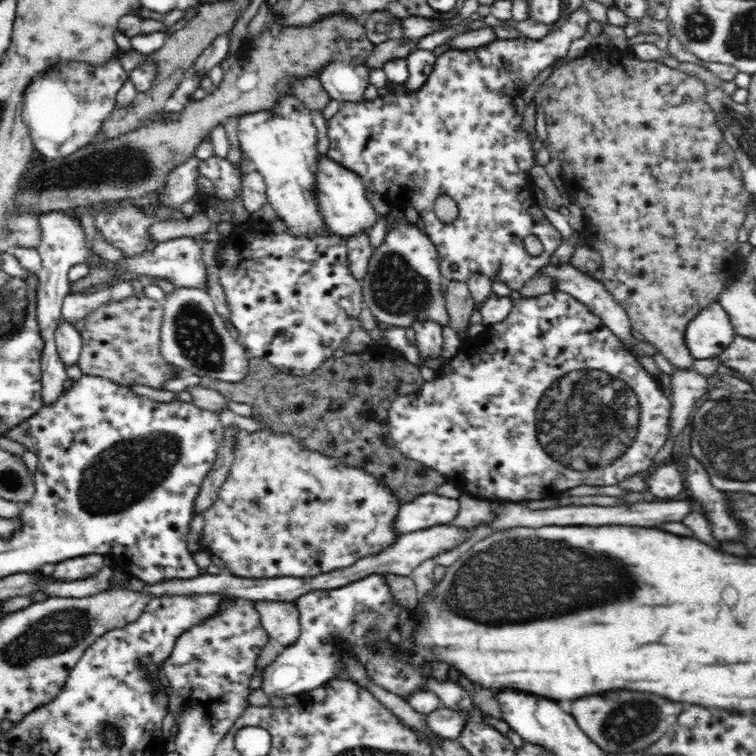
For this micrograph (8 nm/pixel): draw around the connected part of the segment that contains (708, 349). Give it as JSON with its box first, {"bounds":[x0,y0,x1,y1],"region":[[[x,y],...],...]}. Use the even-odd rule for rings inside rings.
{"bounds":[685,301,736,360],"region":[[[716,301],[690,320],[685,343],[695,359],[704,360],[721,355],[736,336],[728,313]]]}

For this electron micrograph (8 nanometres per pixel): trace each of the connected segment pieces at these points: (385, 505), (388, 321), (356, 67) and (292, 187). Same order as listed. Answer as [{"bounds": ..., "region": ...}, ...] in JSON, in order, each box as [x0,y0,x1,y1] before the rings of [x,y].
[{"bounds":[199,428,402,578],"region":[[[263,428],[251,433],[243,433],[240,436],[238,448],[233,450],[234,460],[229,466],[226,480],[219,488],[217,497],[212,506],[203,512],[204,527],[199,544],[200,550],[208,552],[210,555],[216,555],[224,561],[229,573],[233,575],[248,578],[278,578],[278,577],[313,577],[320,573],[330,572],[336,569],[343,569],[353,565],[359,558],[366,555],[375,555],[382,549],[389,547],[389,544],[395,543],[400,536],[399,532],[393,530],[393,522],[397,515],[402,501],[392,491],[391,487],[383,485],[366,471],[343,465],[336,457],[326,456],[316,451],[310,451],[301,446],[292,433],[277,433],[270,429]]]},{"bounds":[361,206,450,328],"region":[[[391,206],[397,226],[387,232],[384,244],[373,250],[364,278],[361,281],[364,306],[370,309],[382,327],[410,328],[415,322],[431,320],[443,327],[450,317],[446,310],[444,285],[446,280],[439,267],[439,254],[422,226],[410,224],[404,216],[404,208]]]},{"bounds":[316,61,369,103],"region":[[[332,61],[316,78],[332,99],[357,103],[363,100],[364,90],[368,88],[369,69],[365,64]]]},{"bounds":[237,94,330,238],"region":[[[292,94],[280,96],[280,98],[278,98],[278,102],[274,104],[274,108],[240,115],[240,118],[238,120],[237,136],[244,157],[250,162],[251,167],[253,167],[254,170],[256,170],[263,177],[264,183],[266,184],[266,195],[268,204],[270,204],[270,207],[275,210],[276,216],[281,218],[284,225],[288,227],[288,233],[298,238],[315,238],[324,235],[326,232],[330,232],[327,228],[327,225],[324,223],[324,219],[322,219],[322,215],[320,215],[320,204],[317,198],[316,174],[320,165],[320,159],[318,159],[318,156],[321,156],[321,154],[318,153],[318,137],[316,137],[318,136],[318,134],[316,133],[316,127],[314,127],[314,122],[312,121],[313,113],[314,112],[306,107],[305,104],[298,97]]]}]

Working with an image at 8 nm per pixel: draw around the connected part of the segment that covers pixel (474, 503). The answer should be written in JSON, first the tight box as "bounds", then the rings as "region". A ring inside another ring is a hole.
{"bounds":[449,494,499,529],"region":[[[466,494],[460,496],[459,509],[456,518],[449,522],[450,526],[470,529],[480,524],[491,521],[499,511],[493,511],[490,508],[490,501],[480,499]]]}

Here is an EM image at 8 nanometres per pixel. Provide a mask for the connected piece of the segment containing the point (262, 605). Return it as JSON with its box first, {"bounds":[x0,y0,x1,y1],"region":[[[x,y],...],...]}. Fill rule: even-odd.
{"bounds":[253,600,301,648],"region":[[[259,600],[253,605],[260,613],[262,626],[269,638],[274,638],[285,648],[294,644],[301,632],[298,607],[293,601]]]}

